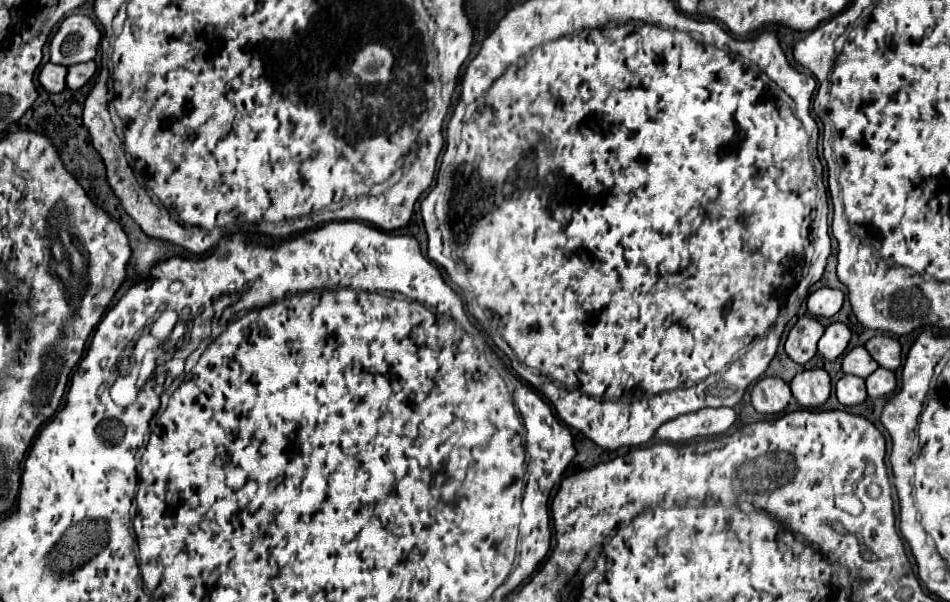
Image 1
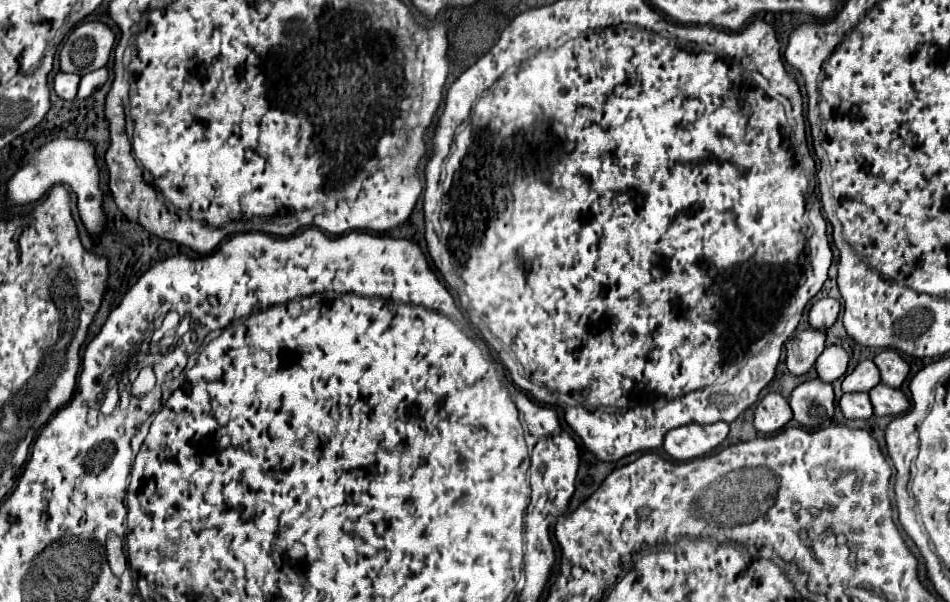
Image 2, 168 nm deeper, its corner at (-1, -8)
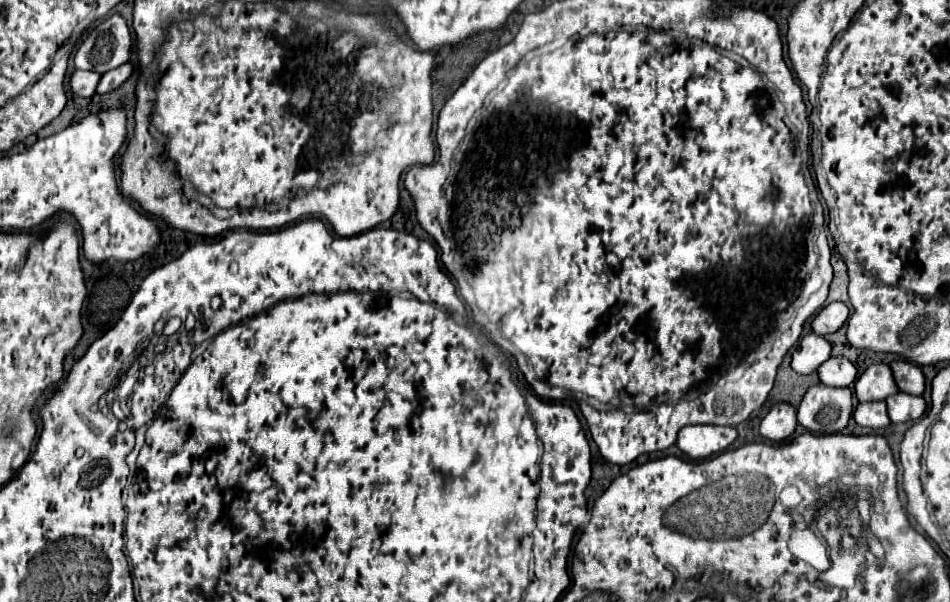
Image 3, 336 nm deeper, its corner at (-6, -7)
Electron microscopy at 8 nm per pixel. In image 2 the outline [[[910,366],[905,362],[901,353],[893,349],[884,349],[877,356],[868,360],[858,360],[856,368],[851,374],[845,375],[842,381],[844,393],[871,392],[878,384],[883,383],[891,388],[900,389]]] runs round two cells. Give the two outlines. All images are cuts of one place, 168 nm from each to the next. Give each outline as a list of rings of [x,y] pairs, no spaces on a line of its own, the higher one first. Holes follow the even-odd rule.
[[[884,349],[877,356],[872,356],[872,359],[878,365],[881,383],[900,389],[910,372],[910,366],[905,362],[902,354],[897,350]]]
[[[872,359],[858,360],[856,368],[853,368],[851,374],[845,375],[842,379],[842,391],[844,393],[871,392],[872,389],[881,383],[881,374]]]

